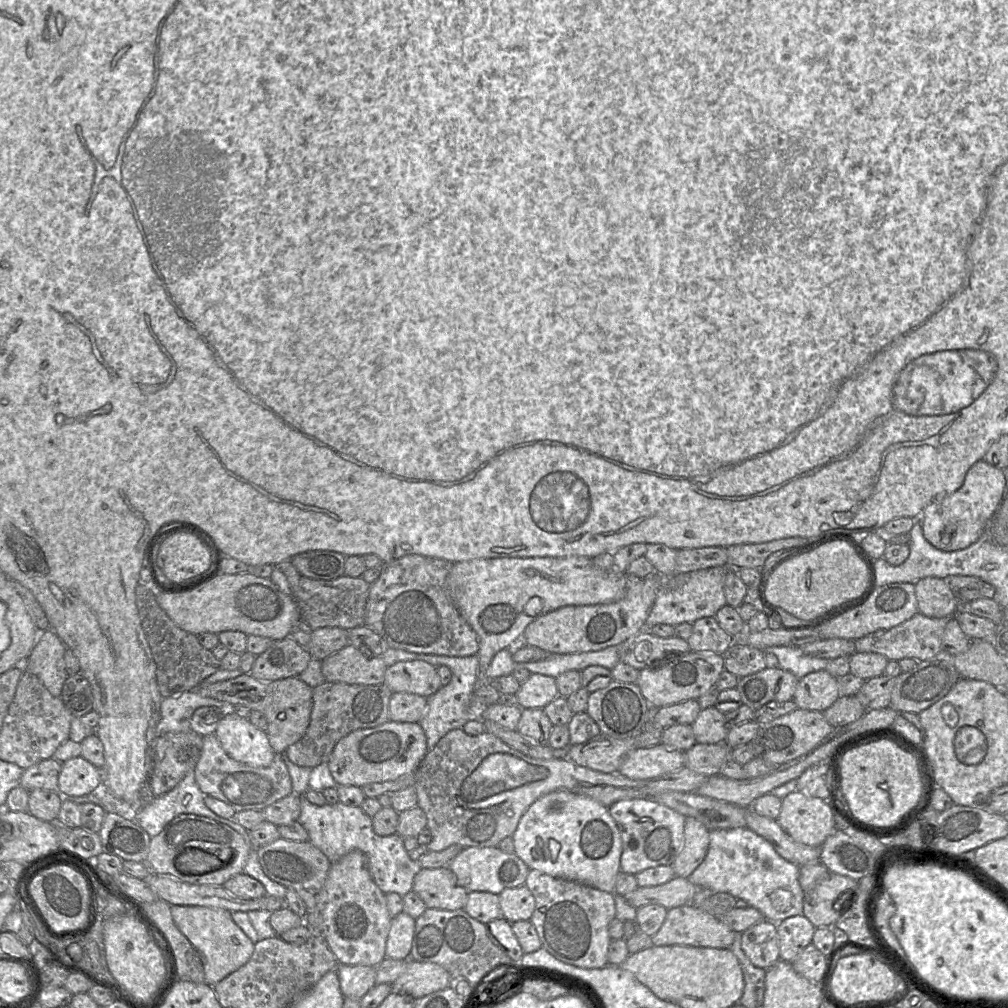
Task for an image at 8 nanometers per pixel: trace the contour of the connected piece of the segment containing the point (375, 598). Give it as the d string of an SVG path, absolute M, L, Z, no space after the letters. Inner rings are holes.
M410 554L384 562L380 576L370 584L364 625L386 640L390 648L415 653L464 657L478 653L477 634L462 617L446 591L446 578L453 563L440 558Z

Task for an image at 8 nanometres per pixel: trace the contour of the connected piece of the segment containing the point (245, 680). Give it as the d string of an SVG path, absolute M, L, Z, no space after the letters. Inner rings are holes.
M250 673L214 683L201 683L195 690L202 695L230 704L242 704L250 710L262 712L267 719L266 733L276 754L282 754L305 733L312 709L313 688L297 676L275 681L260 681Z

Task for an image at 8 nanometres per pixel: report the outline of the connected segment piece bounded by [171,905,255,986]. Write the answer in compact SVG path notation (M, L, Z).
M171 905L171 914L177 928L199 952L205 980L209 985L216 985L251 958L255 944L233 921L230 911L202 906Z

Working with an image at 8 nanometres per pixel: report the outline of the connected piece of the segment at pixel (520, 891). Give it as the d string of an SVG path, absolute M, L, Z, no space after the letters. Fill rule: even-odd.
M524 884L508 888L499 894L502 917L510 923L530 920L535 910L535 898Z

